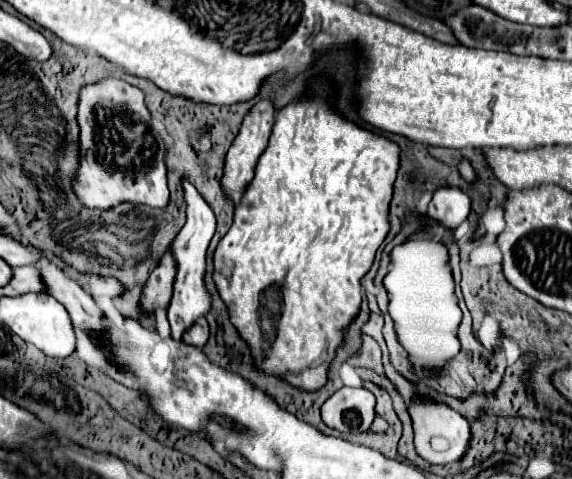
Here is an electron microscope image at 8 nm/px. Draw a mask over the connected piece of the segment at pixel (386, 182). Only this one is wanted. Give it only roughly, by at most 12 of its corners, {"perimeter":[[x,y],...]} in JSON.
{"perimeter":[[277,111],[213,253],[263,373],[327,383],[399,151]]}

